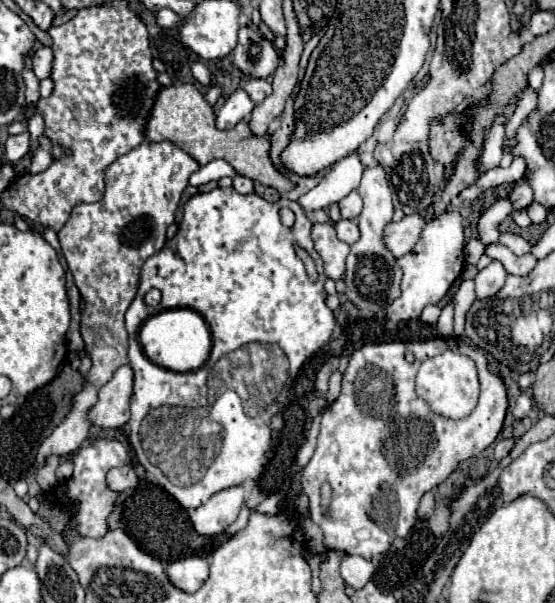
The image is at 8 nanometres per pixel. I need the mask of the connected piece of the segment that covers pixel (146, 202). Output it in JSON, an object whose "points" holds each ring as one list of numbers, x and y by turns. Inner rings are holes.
{"points":[[142,141,106,169,106,191,102,199,96,203,78,203,66,225,60,229,58,239,62,253,86,303,80,325,86,351,92,357,92,369,86,375,86,387,74,397,70,415,40,445,36,463,30,469,32,473,36,473,36,469,42,467,50,455,66,457,76,453,88,437,88,407,96,403,98,389,112,379,116,369,128,363,124,313,136,295,140,267,148,255,154,255,164,247,166,229,174,223,180,195,188,187,188,177,198,169,200,165,174,143]]}

